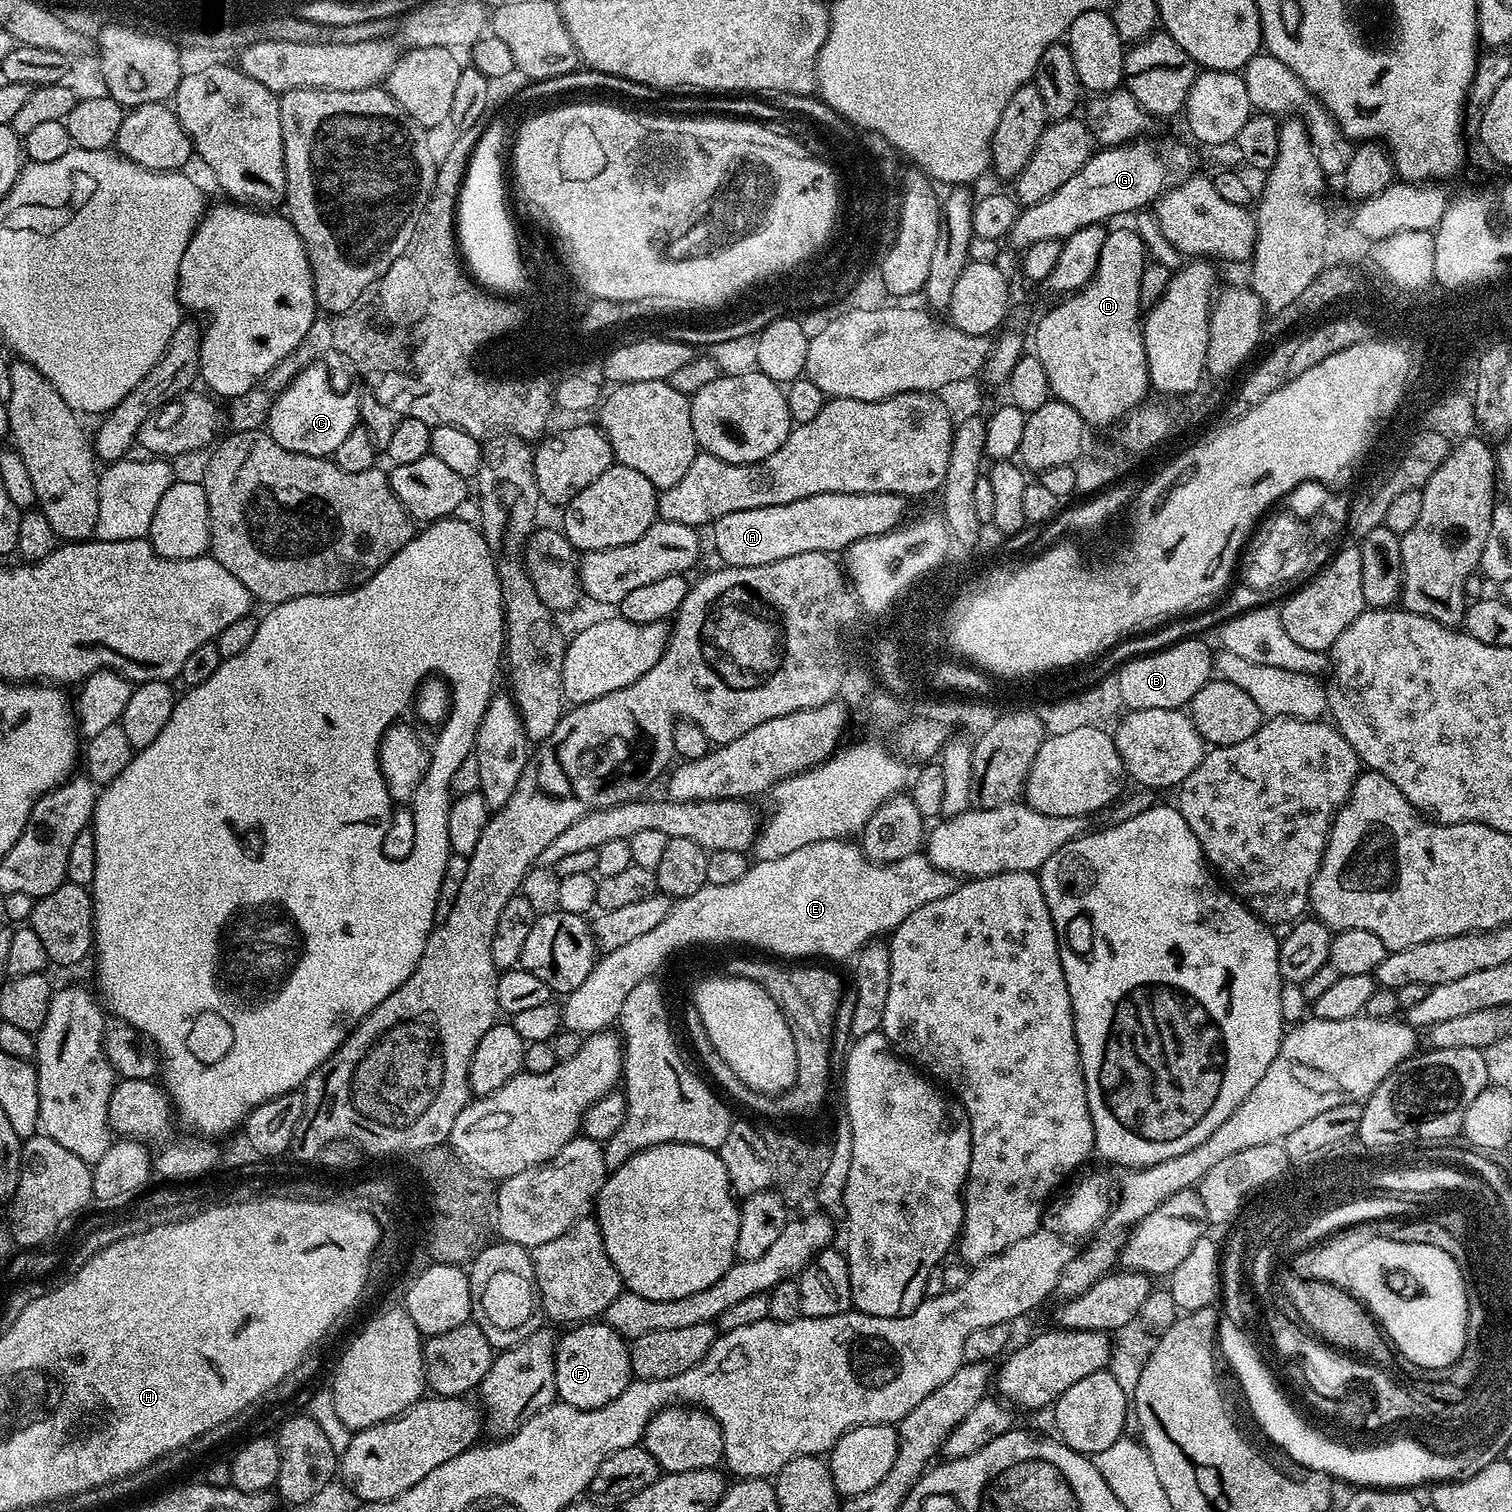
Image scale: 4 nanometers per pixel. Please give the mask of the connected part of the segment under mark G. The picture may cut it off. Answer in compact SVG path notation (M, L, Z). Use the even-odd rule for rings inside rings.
M1137 138L1126 144L1113 144L1101 147L1093 151L1092 157L1058 190L1054 190L1047 198L1037 204L1027 205L1017 215L1014 226L1008 231L1007 243L1012 243L1017 250L1023 250L1034 242L1046 242L1047 240L1067 240L1070 234L1082 230L1091 224L1103 225L1104 220L1111 216L1124 216L1127 212L1139 213L1149 206L1155 205L1156 201L1170 188L1188 179L1193 175L1196 164L1196 156L1180 140L1148 140L1149 138Z

